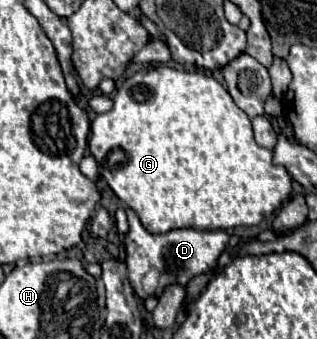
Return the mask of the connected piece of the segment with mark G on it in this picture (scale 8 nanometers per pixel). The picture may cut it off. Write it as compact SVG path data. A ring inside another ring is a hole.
M157 66L121 80L113 94L113 110L99 114L91 122L89 150L113 194L125 202L153 234L175 228L227 230L235 226L255 226L269 218L291 194L289 174L283 166L273 164L271 150L261 148L253 140L247 114L215 78L203 72Z

